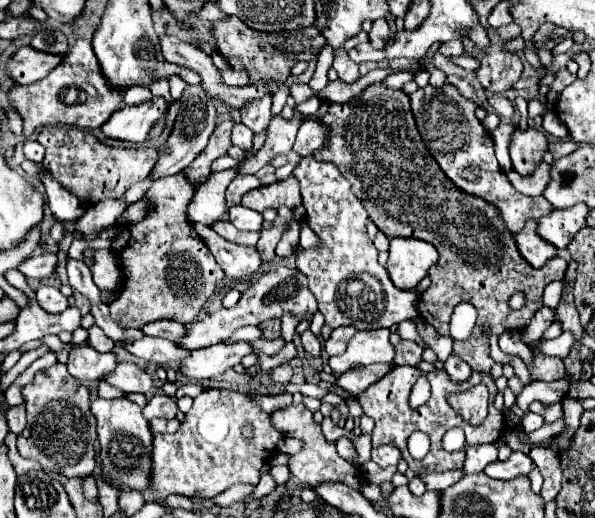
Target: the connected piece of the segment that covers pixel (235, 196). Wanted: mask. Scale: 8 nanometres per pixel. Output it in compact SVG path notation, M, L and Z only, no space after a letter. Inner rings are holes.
M238 175L238 177L228 185L228 189L226 189L226 211L224 211L224 215L222 215L220 219L226 221L226 219L228 219L228 209L230 209L232 205L238 205L248 191L258 189L258 187L260 187L258 177L254 177L254 175L240 177L240 175Z

